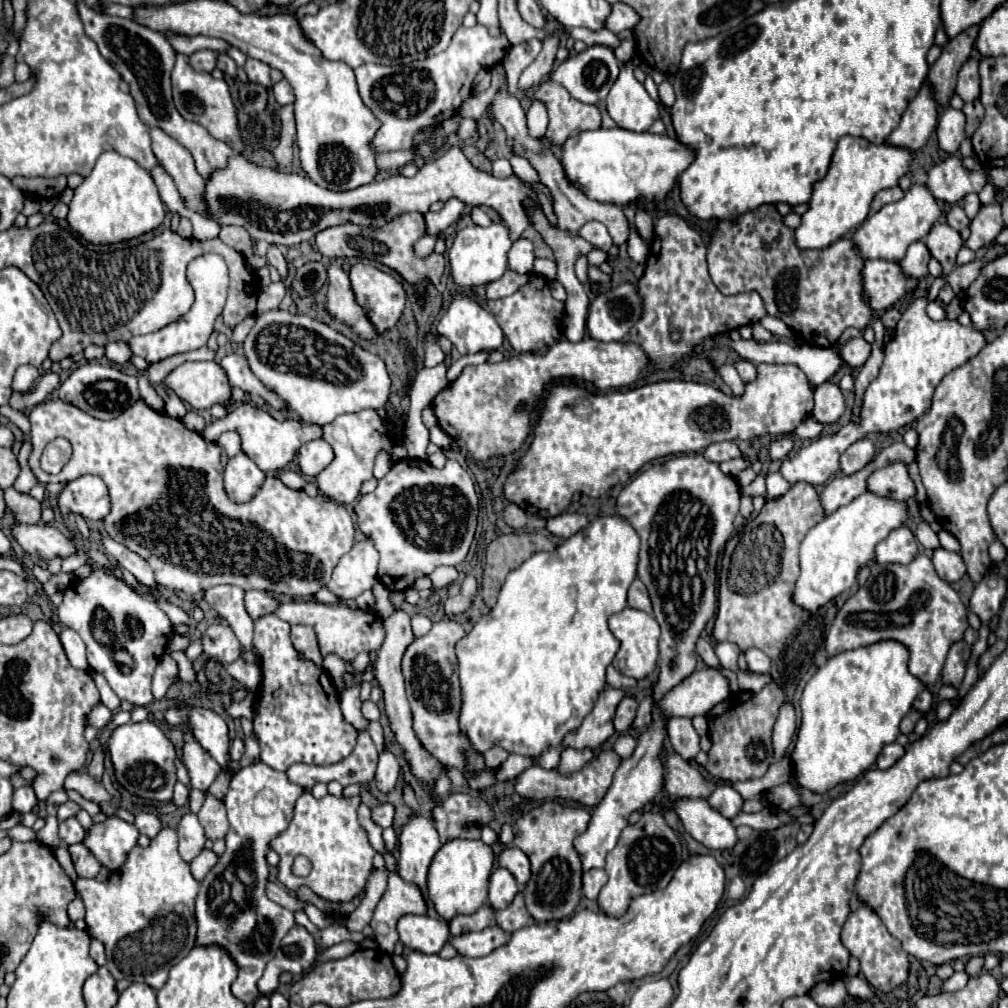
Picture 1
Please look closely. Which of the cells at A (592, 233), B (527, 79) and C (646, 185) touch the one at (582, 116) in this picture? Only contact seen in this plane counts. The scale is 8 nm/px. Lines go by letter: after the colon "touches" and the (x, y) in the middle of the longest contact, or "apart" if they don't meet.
A: apart
B: touches (539, 84)
C: touches (579, 133)

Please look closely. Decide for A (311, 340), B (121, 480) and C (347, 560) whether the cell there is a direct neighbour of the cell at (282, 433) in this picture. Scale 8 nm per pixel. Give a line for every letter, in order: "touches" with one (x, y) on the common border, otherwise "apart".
A: touches (310, 423)
B: touches (206, 439)
C: apart

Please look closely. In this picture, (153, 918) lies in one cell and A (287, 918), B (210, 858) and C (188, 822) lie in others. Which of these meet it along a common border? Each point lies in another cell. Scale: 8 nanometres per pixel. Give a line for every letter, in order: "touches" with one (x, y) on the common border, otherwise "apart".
A: touches (194, 914)
B: touches (191, 874)
C: touches (178, 849)

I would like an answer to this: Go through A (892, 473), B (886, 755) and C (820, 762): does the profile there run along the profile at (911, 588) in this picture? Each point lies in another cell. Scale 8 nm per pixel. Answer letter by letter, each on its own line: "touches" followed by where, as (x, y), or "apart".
A: apart
B: apart
C: touches (882, 641)

